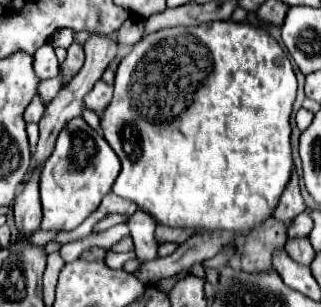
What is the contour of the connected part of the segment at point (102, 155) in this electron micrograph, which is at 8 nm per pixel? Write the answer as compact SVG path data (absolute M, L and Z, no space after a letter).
M73 118L59 134L57 146L49 160L41 166L41 204L43 204L43 222L41 230L69 232L75 230L89 214L93 214L103 196L113 188L113 182L121 170L117 154L111 146L99 136L83 118Z

